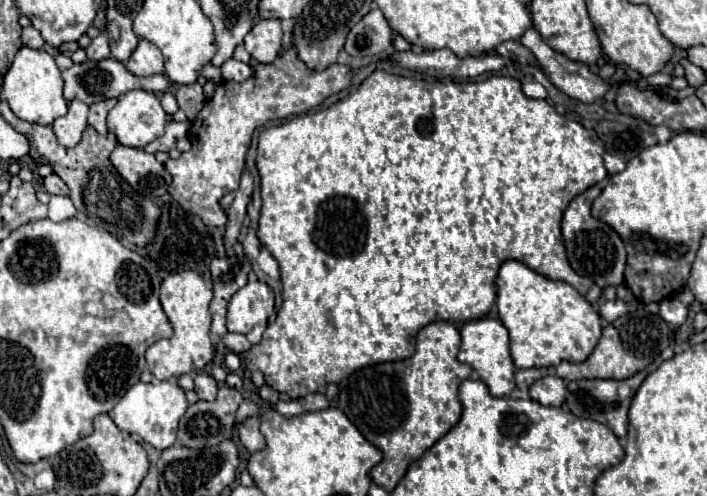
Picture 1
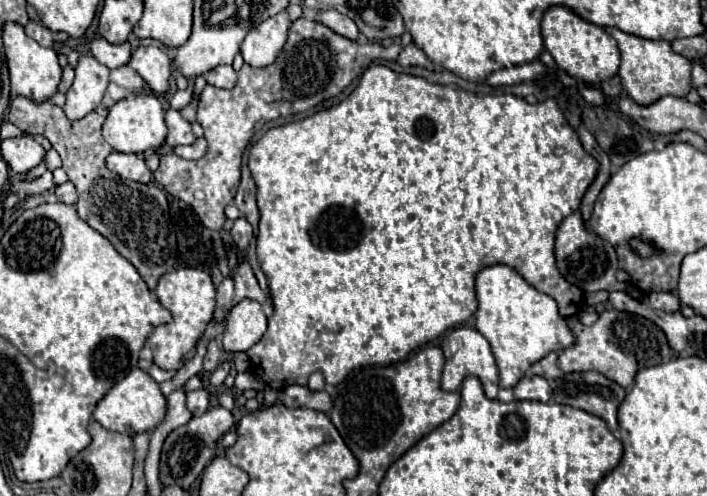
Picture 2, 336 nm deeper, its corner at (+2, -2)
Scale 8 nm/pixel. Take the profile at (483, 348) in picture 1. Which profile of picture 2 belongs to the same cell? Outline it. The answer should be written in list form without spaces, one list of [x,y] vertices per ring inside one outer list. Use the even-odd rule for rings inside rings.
[[[458,327],[458,329],[450,331],[444,337],[444,341],[442,341],[442,351],[444,351],[444,357],[446,357],[442,383],[440,383],[444,391],[458,391],[460,383],[464,381],[464,377],[474,375],[474,377],[480,379],[486,397],[496,399],[496,393],[498,393],[498,367],[496,367],[496,359],[492,355],[490,343],[476,329]]]

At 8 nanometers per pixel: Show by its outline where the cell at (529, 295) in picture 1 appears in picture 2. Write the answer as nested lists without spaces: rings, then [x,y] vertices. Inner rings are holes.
[[[490,265],[476,275],[476,329],[488,339],[500,371],[500,387],[514,387],[520,377],[550,351],[562,351],[574,343],[566,319],[558,315],[556,301],[528,285],[512,267]]]

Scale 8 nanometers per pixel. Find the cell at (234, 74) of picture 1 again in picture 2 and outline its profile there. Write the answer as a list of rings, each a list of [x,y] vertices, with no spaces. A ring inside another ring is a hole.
[[[232,65],[214,67],[212,71],[202,73],[202,77],[206,79],[206,83],[210,83],[218,89],[232,89],[236,85],[236,71],[232,69]]]

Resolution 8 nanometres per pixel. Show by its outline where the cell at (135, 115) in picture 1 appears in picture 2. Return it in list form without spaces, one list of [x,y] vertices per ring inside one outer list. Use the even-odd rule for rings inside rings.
[[[140,93],[140,95],[128,95],[116,105],[110,107],[108,117],[102,125],[104,139],[112,145],[114,151],[120,153],[144,153],[160,147],[166,139],[168,127],[164,123],[164,111],[160,101],[152,93]]]

